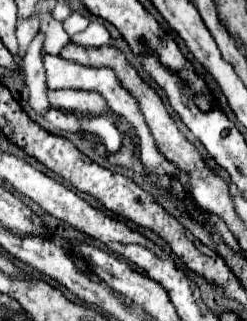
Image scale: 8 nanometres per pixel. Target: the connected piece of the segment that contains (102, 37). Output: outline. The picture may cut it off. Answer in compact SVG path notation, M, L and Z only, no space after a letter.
M92 21L84 31L72 35L70 39L72 39L76 45L100 47L100 45L108 45L108 41L110 41L110 33L106 31L104 25L100 25L98 21Z

